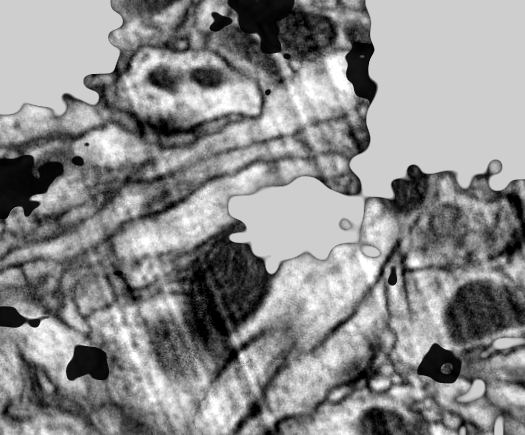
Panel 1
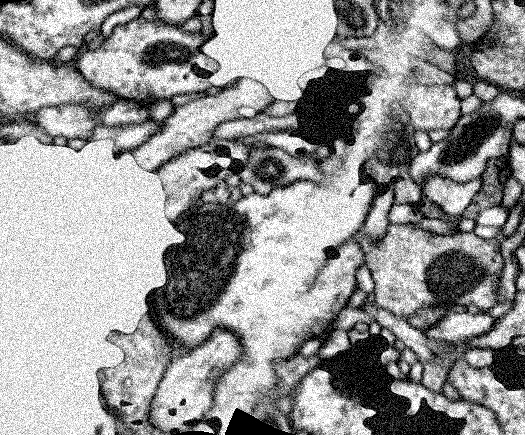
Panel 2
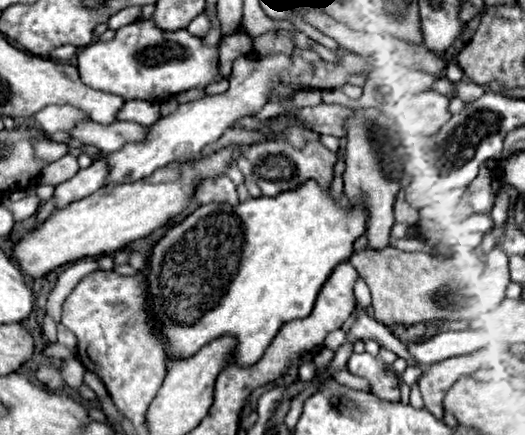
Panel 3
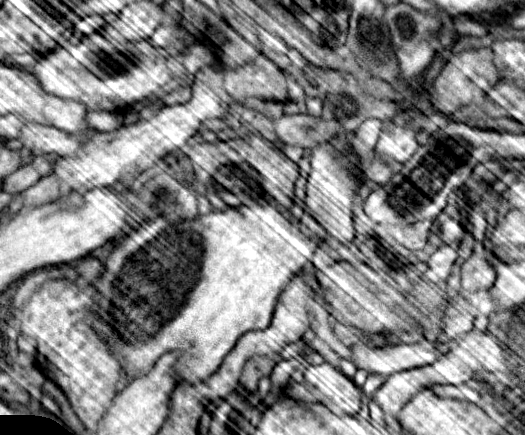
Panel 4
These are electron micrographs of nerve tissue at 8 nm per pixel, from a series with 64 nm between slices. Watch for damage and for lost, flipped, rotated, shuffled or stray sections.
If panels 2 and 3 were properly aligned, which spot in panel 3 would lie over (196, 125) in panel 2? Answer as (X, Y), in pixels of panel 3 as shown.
(203, 123)

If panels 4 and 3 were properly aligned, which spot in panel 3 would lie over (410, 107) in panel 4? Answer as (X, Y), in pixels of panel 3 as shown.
(439, 78)

